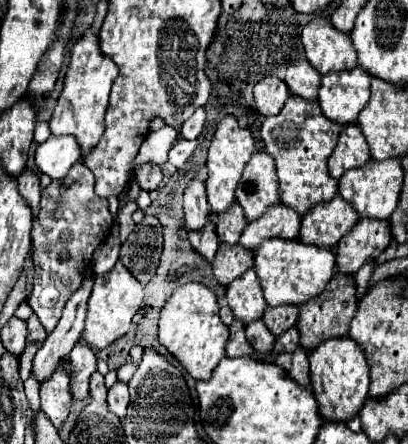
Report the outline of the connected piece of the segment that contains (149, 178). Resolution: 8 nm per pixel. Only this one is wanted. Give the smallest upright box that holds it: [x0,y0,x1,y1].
[135,163,163,191]

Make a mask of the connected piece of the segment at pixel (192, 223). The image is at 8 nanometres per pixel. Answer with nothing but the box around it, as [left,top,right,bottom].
[183,179,209,231]

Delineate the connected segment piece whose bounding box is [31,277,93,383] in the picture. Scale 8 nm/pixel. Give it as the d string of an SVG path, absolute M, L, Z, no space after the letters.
M87 277L83 281L83 285L73 293L73 297L67 301L67 305L63 309L63 317L61 317L59 325L45 339L43 347L33 357L31 375L39 383L43 383L43 381L47 381L47 377L51 377L51 373L55 371L59 361L65 355L69 355L73 345L81 339L85 315L87 315L87 297L91 295L91 285L93 285L93 277Z

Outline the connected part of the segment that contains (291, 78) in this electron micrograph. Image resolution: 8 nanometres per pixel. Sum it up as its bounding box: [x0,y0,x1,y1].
[283,61,321,101]

